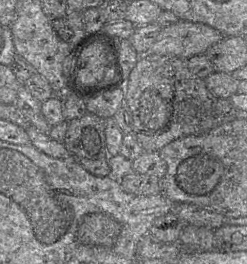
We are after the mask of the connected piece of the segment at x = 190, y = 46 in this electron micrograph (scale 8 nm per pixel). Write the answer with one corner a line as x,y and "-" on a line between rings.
179,20
162,28
149,53
189,59
195,55
205,54
223,38
221,32
209,25

